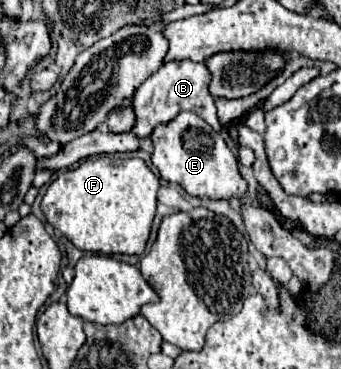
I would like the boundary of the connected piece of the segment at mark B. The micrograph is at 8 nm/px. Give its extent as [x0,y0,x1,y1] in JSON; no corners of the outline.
[130,61,224,139]

